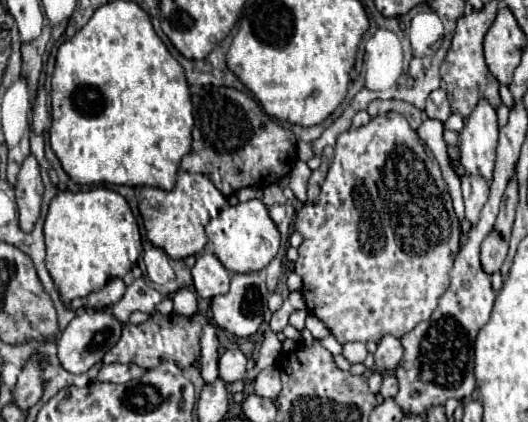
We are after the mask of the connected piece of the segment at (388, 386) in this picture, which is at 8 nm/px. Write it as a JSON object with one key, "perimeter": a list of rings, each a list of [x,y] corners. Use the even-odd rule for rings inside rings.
{"perimeter":[[[386,373],[386,375],[384,375],[380,393],[382,393],[384,397],[394,397],[394,395],[398,393],[398,379],[394,377],[394,373]]]}

